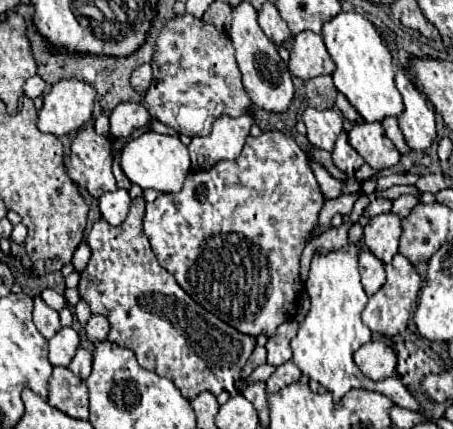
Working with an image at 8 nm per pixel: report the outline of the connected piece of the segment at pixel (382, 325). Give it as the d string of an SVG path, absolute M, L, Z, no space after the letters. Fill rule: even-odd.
M400 253L392 259L392 263L384 265L384 267L386 267L386 279L388 281L384 283L384 287L378 293L374 293L370 297L368 309L362 311L362 321L364 321L364 325L370 327L370 331L386 335L386 337L394 337L394 335L402 333L406 329L406 325L408 325L410 311L412 311L412 307L416 303L416 297L418 297L418 291L422 287L422 277L420 277L420 285L418 285L416 269Z

